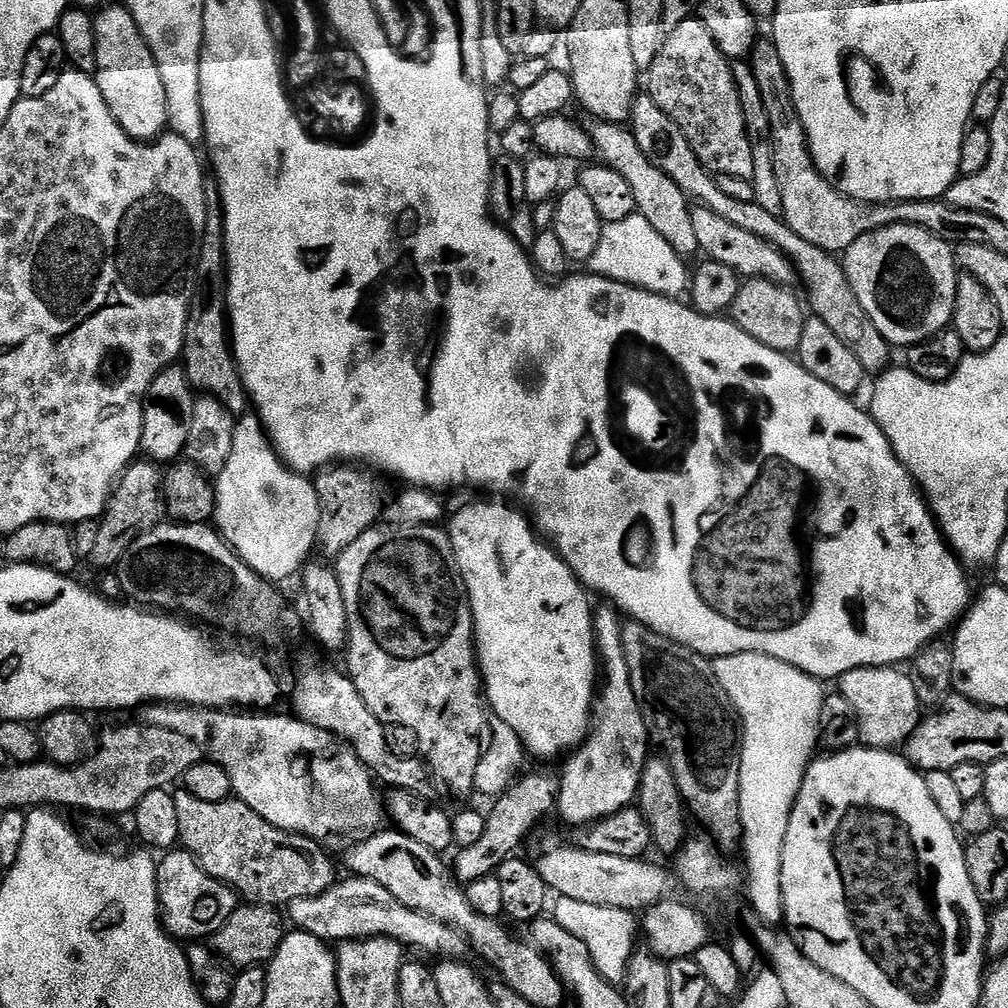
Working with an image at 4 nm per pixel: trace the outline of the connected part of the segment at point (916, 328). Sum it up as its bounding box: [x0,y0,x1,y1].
[842,224,958,350]

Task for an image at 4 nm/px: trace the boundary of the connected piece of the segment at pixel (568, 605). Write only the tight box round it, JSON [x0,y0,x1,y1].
[446,504,598,760]

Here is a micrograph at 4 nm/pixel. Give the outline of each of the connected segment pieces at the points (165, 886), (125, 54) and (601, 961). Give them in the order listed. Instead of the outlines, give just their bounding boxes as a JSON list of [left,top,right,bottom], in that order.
[[156,850,238,942],[94,3,168,142],[552,896,640,985]]

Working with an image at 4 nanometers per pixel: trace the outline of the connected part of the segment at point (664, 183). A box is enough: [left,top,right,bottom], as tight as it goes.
[590,120,697,258]

